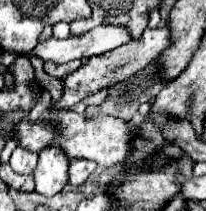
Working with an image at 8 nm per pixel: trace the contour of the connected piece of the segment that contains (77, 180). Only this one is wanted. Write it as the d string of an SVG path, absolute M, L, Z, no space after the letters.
M72 160L70 162L70 184L72 186L82 186L88 178L90 178L90 174L96 170L96 162L92 162L92 160Z

